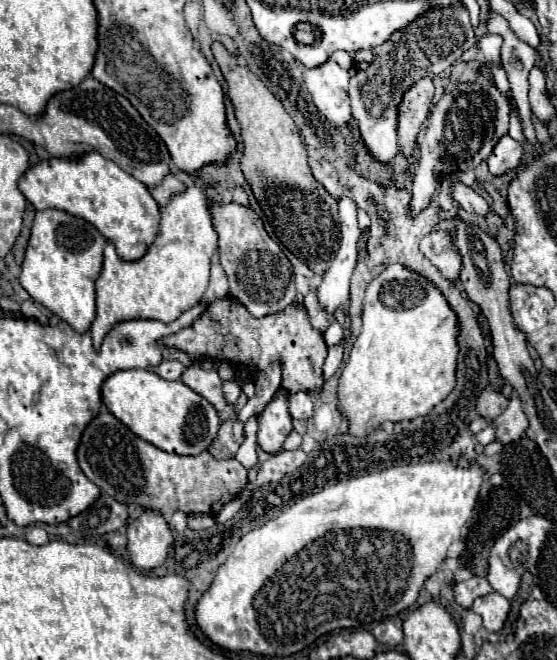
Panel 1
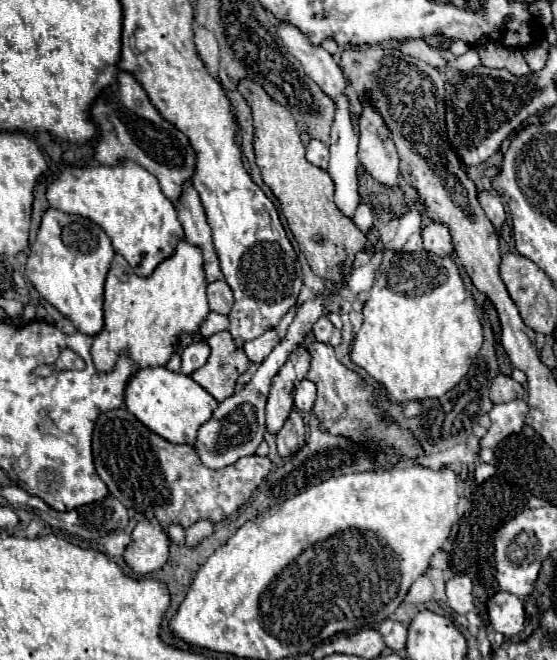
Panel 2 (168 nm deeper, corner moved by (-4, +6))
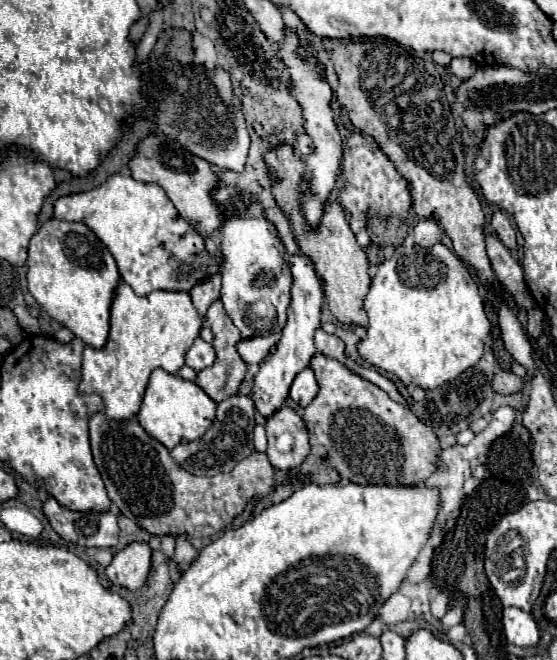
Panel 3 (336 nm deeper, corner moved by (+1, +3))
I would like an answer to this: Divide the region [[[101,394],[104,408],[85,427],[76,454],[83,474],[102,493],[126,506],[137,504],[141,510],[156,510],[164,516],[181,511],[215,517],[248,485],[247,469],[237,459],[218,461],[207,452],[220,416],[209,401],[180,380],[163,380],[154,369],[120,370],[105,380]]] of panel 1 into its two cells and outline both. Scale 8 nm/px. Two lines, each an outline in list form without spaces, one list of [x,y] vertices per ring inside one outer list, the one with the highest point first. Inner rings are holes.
[[[154,369],[120,370],[101,388],[104,408],[141,439],[178,455],[195,456],[207,451],[217,435],[220,416],[214,406],[180,380],[163,380]]]
[[[106,408],[85,427],[76,454],[83,474],[102,493],[126,506],[137,504],[141,510],[156,510],[164,516],[181,511],[215,517],[249,483],[247,469],[237,459],[218,461],[207,451],[195,456],[165,452],[133,434]]]

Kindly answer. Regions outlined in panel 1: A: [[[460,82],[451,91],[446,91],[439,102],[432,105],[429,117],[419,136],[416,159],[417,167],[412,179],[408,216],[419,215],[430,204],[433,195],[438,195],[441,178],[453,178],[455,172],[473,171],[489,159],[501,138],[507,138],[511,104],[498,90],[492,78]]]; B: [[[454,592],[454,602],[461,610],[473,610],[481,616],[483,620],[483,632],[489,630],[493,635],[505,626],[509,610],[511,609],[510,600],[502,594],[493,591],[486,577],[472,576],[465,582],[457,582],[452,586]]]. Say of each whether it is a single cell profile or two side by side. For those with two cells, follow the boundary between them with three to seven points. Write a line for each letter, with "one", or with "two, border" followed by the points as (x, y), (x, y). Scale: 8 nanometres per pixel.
A: one
B: two, border (494, 591), (477, 597), (470, 605), (471, 607)

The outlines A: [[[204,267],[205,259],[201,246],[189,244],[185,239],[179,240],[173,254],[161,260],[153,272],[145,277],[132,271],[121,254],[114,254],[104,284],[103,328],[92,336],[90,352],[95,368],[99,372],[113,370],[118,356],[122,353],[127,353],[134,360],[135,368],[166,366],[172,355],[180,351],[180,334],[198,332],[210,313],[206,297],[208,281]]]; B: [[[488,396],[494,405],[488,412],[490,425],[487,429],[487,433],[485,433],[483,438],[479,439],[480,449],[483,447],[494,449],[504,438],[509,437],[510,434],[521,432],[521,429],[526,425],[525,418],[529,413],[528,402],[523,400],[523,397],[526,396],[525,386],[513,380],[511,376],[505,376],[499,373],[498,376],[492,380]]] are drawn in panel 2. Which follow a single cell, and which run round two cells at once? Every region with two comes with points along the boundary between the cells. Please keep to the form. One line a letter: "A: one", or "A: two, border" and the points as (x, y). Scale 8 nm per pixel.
A: one
B: two, border (522, 399), (515, 398), (494, 405)

